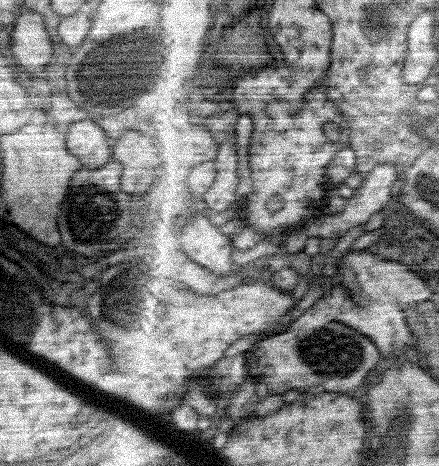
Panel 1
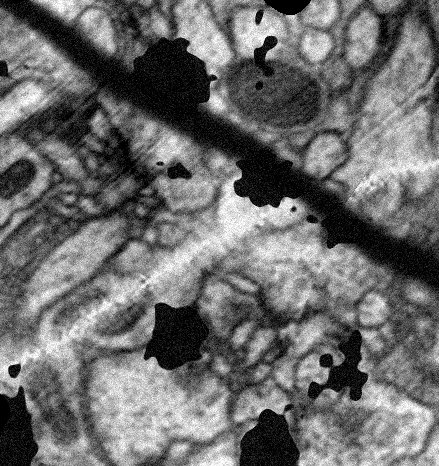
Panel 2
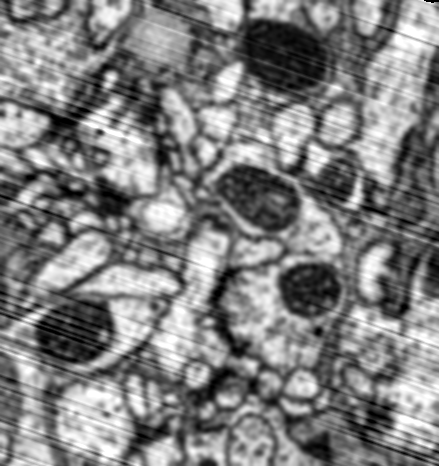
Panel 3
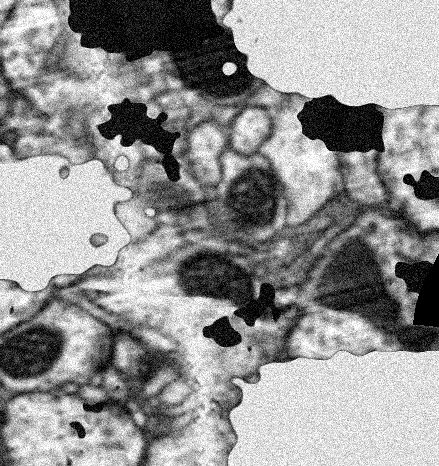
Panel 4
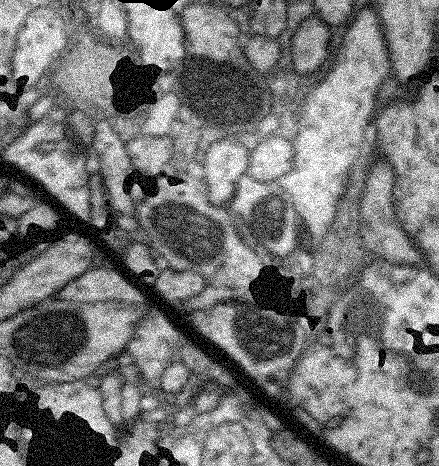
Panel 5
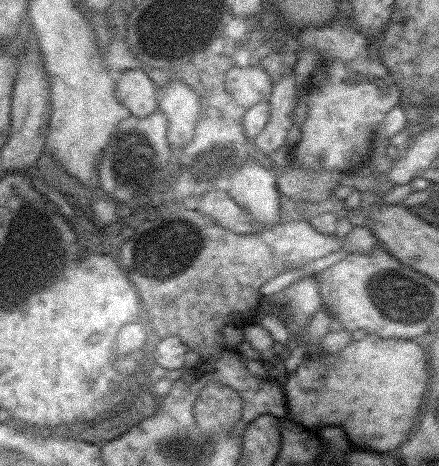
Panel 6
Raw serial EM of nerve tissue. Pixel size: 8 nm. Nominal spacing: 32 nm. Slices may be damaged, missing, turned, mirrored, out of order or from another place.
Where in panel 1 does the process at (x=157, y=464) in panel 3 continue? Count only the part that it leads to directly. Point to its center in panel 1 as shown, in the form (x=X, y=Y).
(x=308, y=455)

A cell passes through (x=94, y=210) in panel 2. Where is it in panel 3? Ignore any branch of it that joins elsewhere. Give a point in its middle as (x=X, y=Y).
(x=55, y=233)

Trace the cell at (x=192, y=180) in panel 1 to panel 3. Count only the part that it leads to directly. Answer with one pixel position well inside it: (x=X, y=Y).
(x=207, y=152)

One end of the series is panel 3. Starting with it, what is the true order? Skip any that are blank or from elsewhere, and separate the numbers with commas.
3, 5, 2, 6, 4, 1

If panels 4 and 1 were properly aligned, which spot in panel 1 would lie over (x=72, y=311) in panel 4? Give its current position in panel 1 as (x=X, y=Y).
(x=320, y=307)

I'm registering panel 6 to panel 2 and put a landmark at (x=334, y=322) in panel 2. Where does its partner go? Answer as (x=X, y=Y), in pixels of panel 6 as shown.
(x=206, y=360)

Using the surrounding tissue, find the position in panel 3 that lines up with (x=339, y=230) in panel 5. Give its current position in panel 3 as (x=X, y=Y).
(x=410, y=190)

